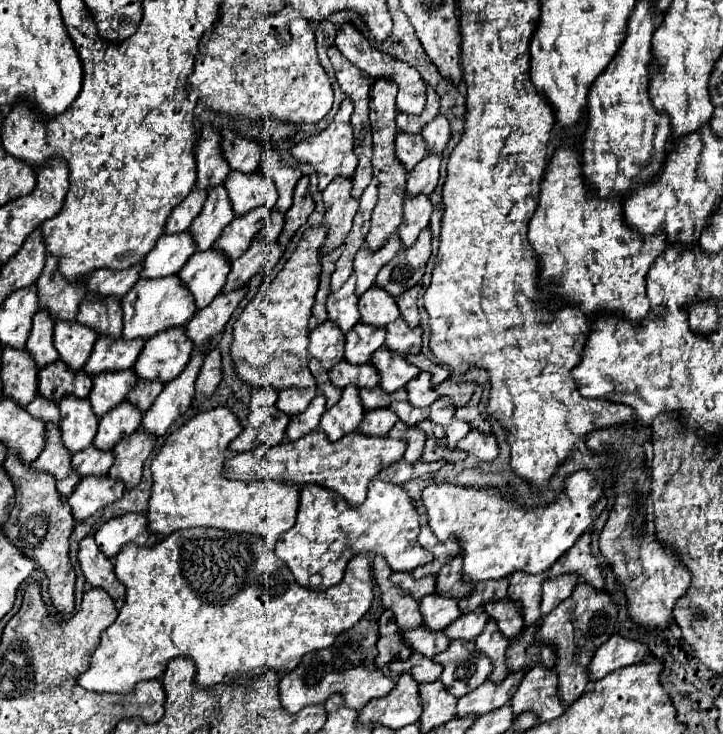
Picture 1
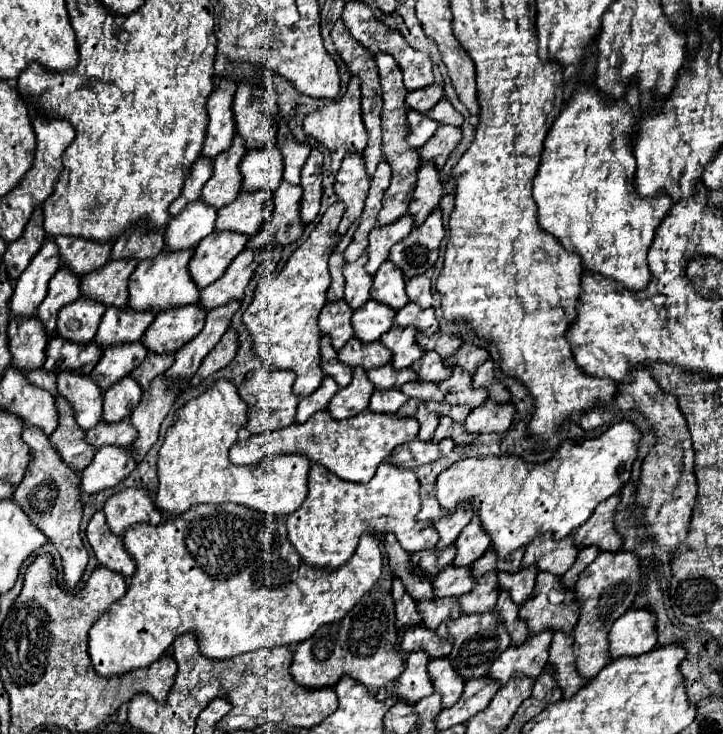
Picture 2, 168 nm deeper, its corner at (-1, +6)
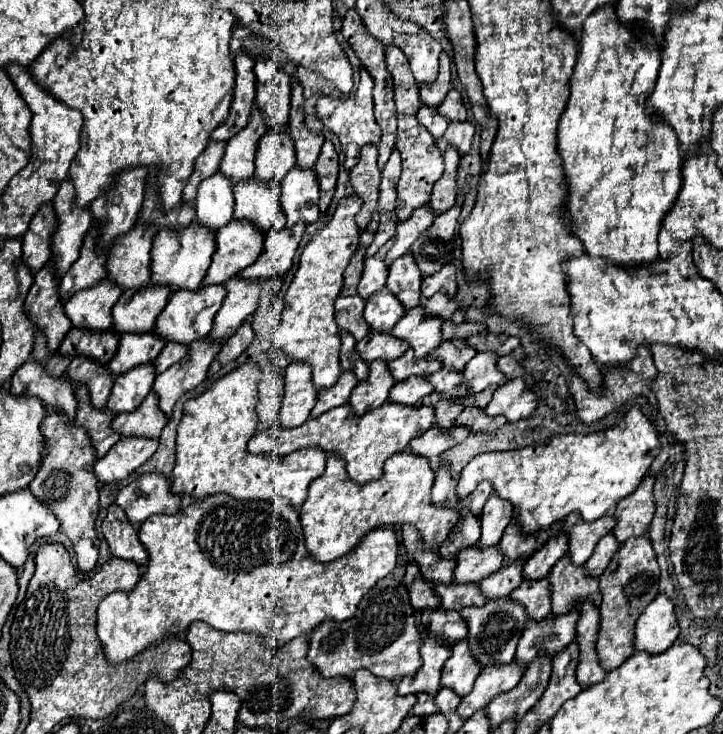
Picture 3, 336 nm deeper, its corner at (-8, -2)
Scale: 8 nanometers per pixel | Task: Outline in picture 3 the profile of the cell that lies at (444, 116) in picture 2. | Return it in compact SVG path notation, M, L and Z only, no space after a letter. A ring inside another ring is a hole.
M450 89L448 99L444 103L440 103L438 113L444 115L446 119L450 119L450 121L454 121L454 119L464 121L466 119L466 107L462 103L462 95L456 89Z

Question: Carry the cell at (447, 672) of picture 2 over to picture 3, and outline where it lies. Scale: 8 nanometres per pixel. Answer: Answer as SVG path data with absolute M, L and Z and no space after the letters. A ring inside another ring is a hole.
M462 639L462 643L456 643L452 647L452 657L446 661L442 669L442 685L450 687L458 695L468 695L472 691L472 685L476 677L480 675L480 665L472 655L468 655L468 639Z

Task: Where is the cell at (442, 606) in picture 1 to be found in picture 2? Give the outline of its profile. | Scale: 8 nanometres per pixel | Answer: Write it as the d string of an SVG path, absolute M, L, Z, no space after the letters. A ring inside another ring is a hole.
M445 567L433 579L433 599L457 599L473 589L471 569L469 567Z

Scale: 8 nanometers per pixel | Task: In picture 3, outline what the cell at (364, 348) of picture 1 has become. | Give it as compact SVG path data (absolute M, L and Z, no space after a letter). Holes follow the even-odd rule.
M386 287L376 291L376 295L370 295L370 299L366 301L364 319L374 331L390 333L402 315L404 315L404 309Z

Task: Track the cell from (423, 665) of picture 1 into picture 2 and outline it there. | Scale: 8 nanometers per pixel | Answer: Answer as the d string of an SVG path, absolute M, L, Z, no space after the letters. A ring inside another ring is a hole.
M411 627L401 637L401 651L413 653L413 651L425 651L429 659L447 657L451 651L449 641L441 641L435 631L429 631L425 627Z

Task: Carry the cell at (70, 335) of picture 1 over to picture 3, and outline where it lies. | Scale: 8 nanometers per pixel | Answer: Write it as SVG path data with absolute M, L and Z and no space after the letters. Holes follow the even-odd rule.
M102 279L94 287L74 293L64 309L74 327L106 331L112 327L112 307L120 295L120 287L112 287L108 279Z

